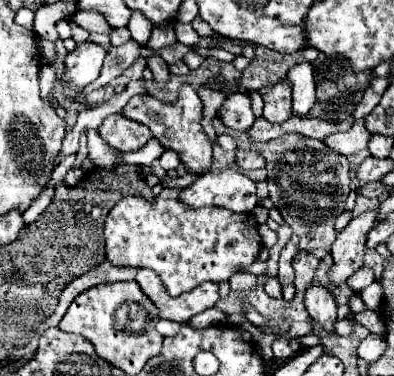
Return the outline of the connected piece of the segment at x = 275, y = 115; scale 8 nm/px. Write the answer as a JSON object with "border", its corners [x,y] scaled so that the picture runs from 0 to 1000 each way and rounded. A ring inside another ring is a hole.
{"border":[[[726,213],[660,234],[660,250],[670,261],[670,314],[690,330],[711,330],[746,309],[741,298],[741,239]]]}

